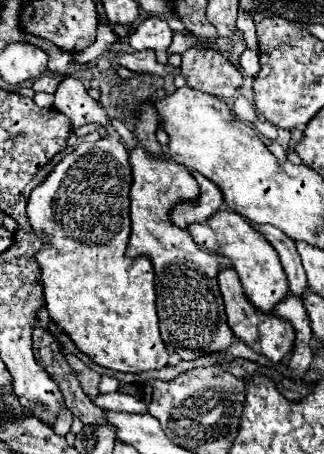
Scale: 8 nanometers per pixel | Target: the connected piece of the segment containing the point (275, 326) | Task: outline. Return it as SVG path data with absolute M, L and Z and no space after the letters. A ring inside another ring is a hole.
M222 269L220 275L218 275L218 285L220 285L220 291L222 291L222 297L224 297L224 307L226 307L226 315L228 315L228 325L230 329L234 331L236 337L240 337L246 345L250 345L256 353L262 353L266 355L272 363L278 363L282 361L294 347L294 331L292 331L292 323L272 315L272 313L264 313L260 309L256 309L244 289L242 289L242 283L236 275L234 269Z

